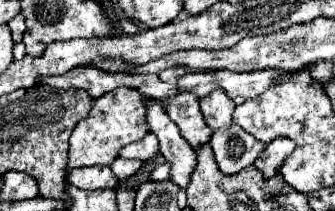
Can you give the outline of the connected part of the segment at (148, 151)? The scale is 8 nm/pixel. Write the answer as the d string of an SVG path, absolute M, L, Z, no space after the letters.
M147 133L143 139L139 139L135 143L129 143L127 147L123 147L119 151L119 155L127 157L127 159L141 159L143 163L149 163L157 155L157 151L159 151L159 143L157 143L155 135Z

